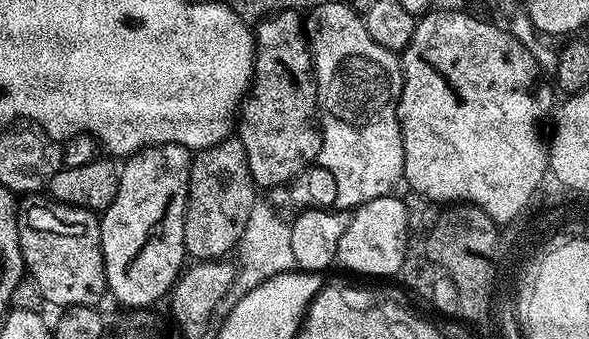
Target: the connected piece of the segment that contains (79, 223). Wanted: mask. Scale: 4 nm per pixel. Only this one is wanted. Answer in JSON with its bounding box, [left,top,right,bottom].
[17,195,107,306]

